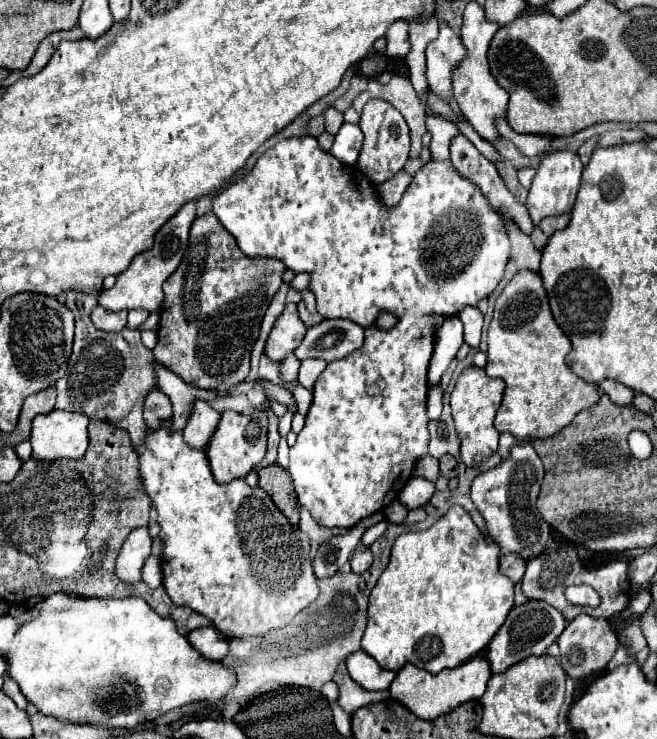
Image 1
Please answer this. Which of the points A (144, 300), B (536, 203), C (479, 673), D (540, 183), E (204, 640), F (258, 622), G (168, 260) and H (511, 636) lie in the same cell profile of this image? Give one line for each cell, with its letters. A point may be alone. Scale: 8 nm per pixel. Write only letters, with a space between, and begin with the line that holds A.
A G
B D
C
E
F
H

